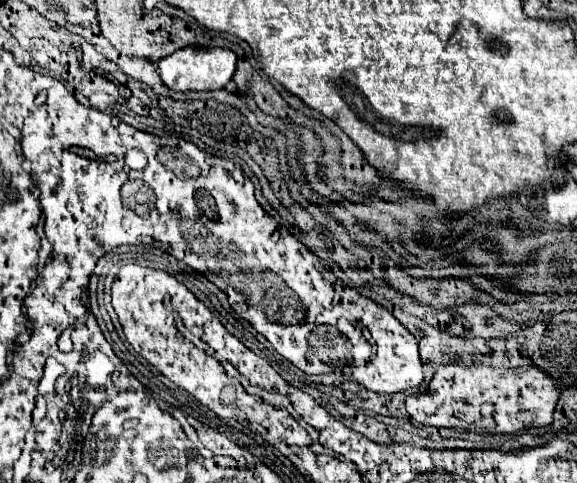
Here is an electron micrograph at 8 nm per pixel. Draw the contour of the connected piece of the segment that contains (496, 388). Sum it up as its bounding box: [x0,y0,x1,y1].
[407,366,561,434]

